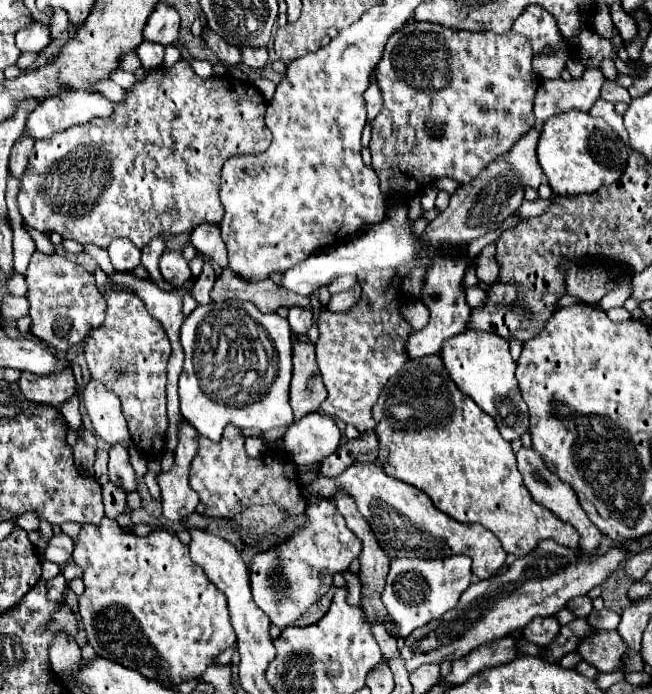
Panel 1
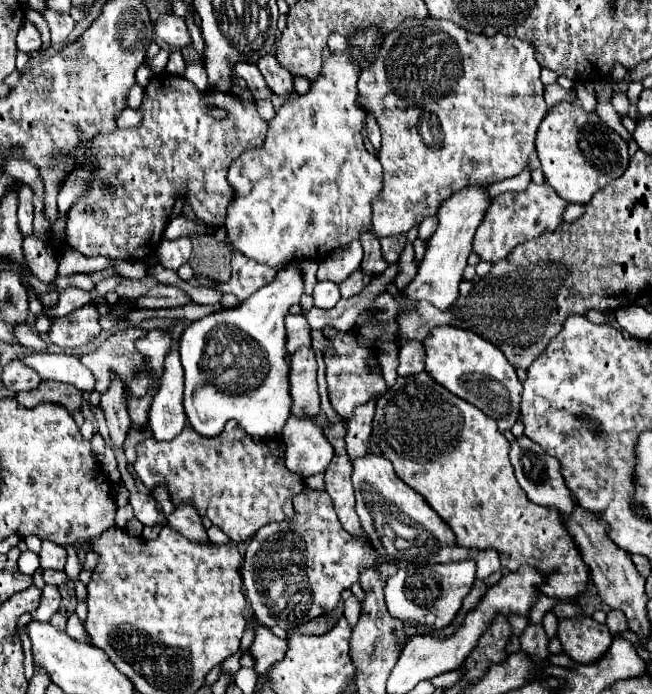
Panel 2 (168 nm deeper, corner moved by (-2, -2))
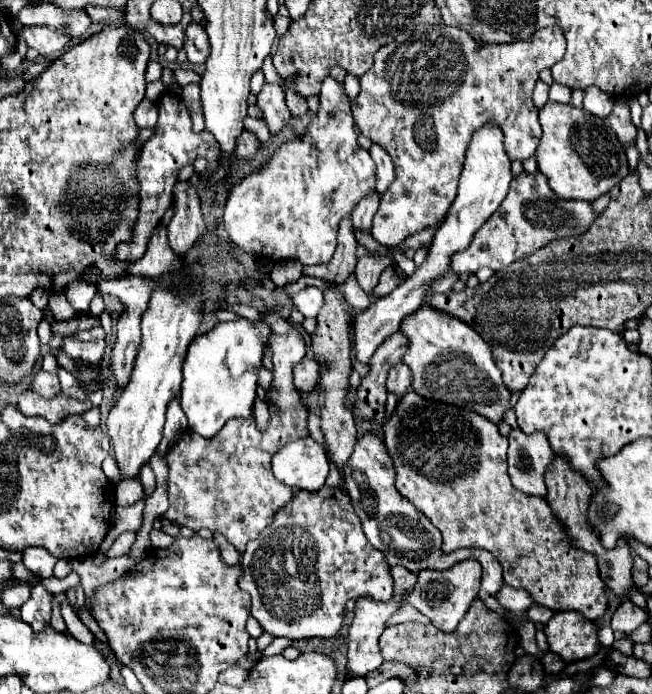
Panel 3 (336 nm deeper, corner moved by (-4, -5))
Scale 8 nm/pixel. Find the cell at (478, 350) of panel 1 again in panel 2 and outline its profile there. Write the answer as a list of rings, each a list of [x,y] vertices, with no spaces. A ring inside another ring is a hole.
[[[438,326],[424,340],[426,346],[426,370],[428,374],[448,388],[458,398],[474,404],[486,416],[496,418],[500,432],[510,430],[520,418],[520,396],[522,382],[516,376],[516,370],[506,362],[502,350],[494,348],[492,342],[486,342],[470,330],[460,330],[454,326]]]

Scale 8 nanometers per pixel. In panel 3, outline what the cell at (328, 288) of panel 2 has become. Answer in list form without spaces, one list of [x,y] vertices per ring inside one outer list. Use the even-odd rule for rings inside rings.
[[[306,287],[300,293],[292,295],[292,305],[298,309],[304,317],[316,317],[320,307],[324,305],[322,291],[318,287]]]

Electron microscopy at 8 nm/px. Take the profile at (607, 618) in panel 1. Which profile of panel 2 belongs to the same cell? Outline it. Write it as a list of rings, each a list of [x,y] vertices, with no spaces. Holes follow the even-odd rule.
[[[612,610],[606,618],[606,626],[610,628],[612,634],[616,632],[626,632],[628,630],[628,624],[626,624],[626,616],[620,612],[620,610]]]

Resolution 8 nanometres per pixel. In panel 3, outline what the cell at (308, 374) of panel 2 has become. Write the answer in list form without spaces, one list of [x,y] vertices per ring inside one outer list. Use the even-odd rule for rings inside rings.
[[[304,357],[294,367],[294,387],[302,393],[312,393],[318,387],[318,363],[310,357]]]

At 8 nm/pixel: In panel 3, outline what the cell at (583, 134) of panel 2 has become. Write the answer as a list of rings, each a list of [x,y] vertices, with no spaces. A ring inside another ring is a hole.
[[[546,103],[540,111],[542,137],[536,149],[538,171],[546,175],[548,185],[562,199],[594,201],[616,187],[630,171],[626,151],[612,131],[608,119],[594,117],[584,109],[562,103]]]

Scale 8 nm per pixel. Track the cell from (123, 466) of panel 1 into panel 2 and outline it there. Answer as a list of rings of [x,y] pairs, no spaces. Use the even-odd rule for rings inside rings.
[[[112,378],[112,384],[108,392],[102,396],[100,406],[104,408],[106,422],[110,428],[110,444],[118,450],[122,450],[126,434],[132,426],[128,412],[126,412],[126,400],[124,400],[124,386],[120,378]]]

